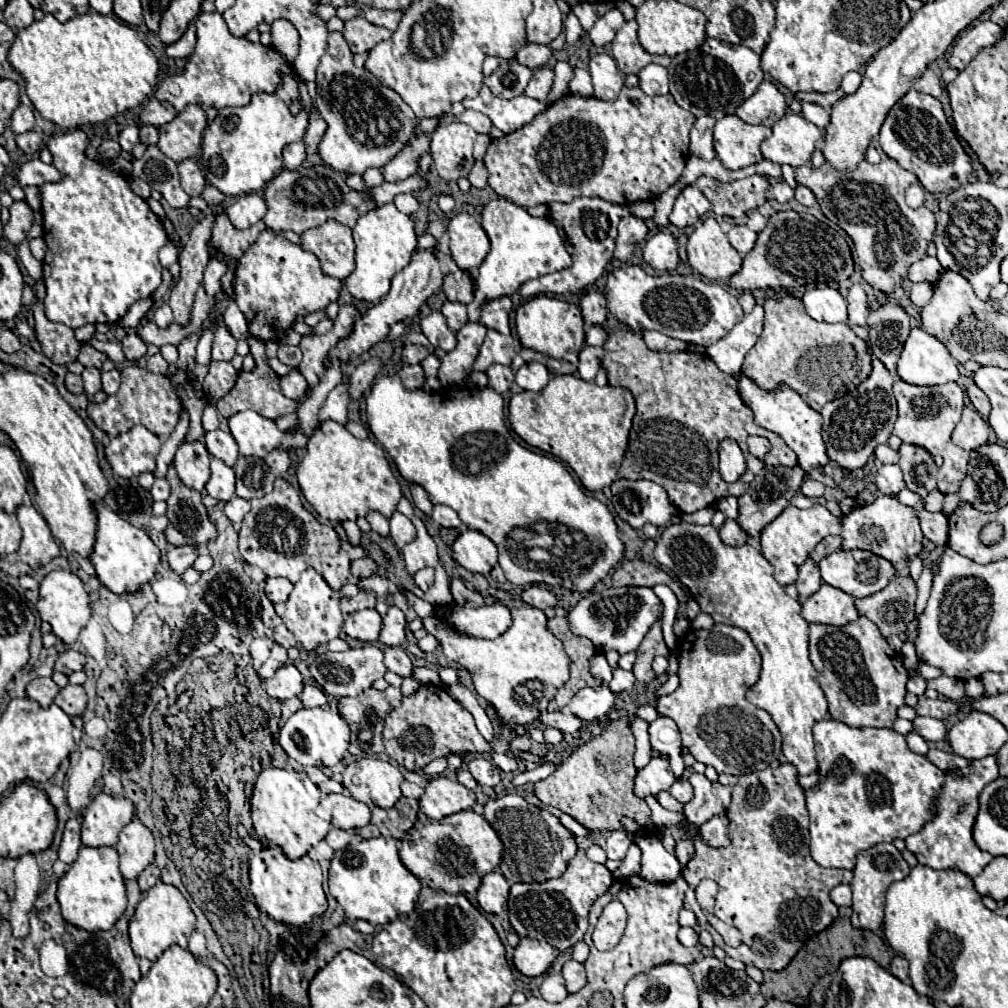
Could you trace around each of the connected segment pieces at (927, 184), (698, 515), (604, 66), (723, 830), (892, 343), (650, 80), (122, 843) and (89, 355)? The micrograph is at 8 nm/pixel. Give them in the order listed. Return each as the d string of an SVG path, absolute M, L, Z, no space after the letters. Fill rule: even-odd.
M909 90L887 114L881 126L879 144L883 152L897 160L905 170L913 172L925 190L931 194L943 194L953 188L967 184L973 176L973 164L963 148L961 140L953 132L943 106L937 98L929 94L921 94L917 90Z
M707 506L703 510L697 510L695 514L683 514L681 518L687 520L687 522L695 522L695 524L709 524L711 518L713 518L713 514L715 514L715 508Z
M601 52L601 54L591 56L589 74L591 74L593 88L595 88L595 98L599 100L617 98L619 90L623 88L623 74L609 54Z
M719 814L715 818L711 818L709 822L705 822L699 830L703 832L703 842L707 846L713 846L713 848L721 848L721 846L727 846L731 842L729 838L729 830L727 830L727 816L725 814Z
M881 304L877 310L869 312L867 330L871 354L879 358L891 374L895 374L897 360L909 336L909 316L895 304Z
M649 64L645 66L639 74L639 88L647 94L647 96L661 96L669 92L669 76L667 76L667 68L659 66L659 64Z
M135 818L121 830L115 850L121 856L121 874L123 874L123 878L131 880L131 878L137 878L153 862L155 838Z
M83 344L77 360L79 360L83 366L95 366L95 368L101 368L101 364L103 364L105 358L107 358L107 356L105 356L103 352L95 350L95 348L89 346L89 344Z

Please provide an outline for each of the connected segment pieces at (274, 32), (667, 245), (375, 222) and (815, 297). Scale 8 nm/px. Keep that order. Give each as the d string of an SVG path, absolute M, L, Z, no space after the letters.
M275 20L271 24L271 46L289 62L293 64L295 56L297 56L297 42L299 42L299 36L297 36L297 30L291 22L287 20Z
M657 232L643 246L643 260L655 270L675 270L679 264L677 242L667 232Z
M393 202L383 204L359 218L353 226L353 240L355 240L355 270L345 278L345 286L353 298L365 302L379 302L389 292L391 278L401 272L415 248L417 248L417 234L413 220L399 212Z
M827 285L809 288L803 296L807 314L819 322L847 322L847 300Z

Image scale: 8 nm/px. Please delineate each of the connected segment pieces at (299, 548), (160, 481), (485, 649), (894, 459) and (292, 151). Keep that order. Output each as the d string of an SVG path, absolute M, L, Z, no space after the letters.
M283 478L275 480L271 494L251 500L251 510L239 530L239 552L247 564L261 568L267 576L281 576L291 582L297 582L307 568L313 568L333 590L341 590L349 580L349 564L365 554L361 546L355 548L347 540L341 540L333 526L321 524L305 510L299 492Z
M157 478L149 492L151 492L153 500L167 500L167 498L169 498L169 486L167 486L167 480L165 480L165 478Z
M533 606L513 608L513 626L495 640L471 640L447 628L439 618L423 620L427 634L433 634L443 654L449 660L463 664L473 678L475 690L483 696L501 718L501 724L515 730L515 726L533 724L547 708L555 692L569 680L569 662L563 654L563 644L547 630L547 618Z
M881 444L875 448L875 458L881 464L897 464L899 462L899 454L895 450L891 450L887 444Z
M297 142L297 144L289 144L285 150L283 150L283 164L287 170L297 170L305 160L305 146L303 142Z

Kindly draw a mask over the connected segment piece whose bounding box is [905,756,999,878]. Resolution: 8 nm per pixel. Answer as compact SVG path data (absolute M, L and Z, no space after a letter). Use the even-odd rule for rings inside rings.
M985 756L981 760L973 760L965 770L953 770L947 774L945 786L941 788L937 796L937 818L927 822L921 832L909 836L905 840L906 849L917 856L917 860L923 864L923 848L927 852L927 866L933 870L959 870L969 878L975 878L981 874L981 870L991 862L991 854L983 852L975 846L971 826L975 824L975 810L979 806L979 790L991 780L999 776L997 768L997 756Z

